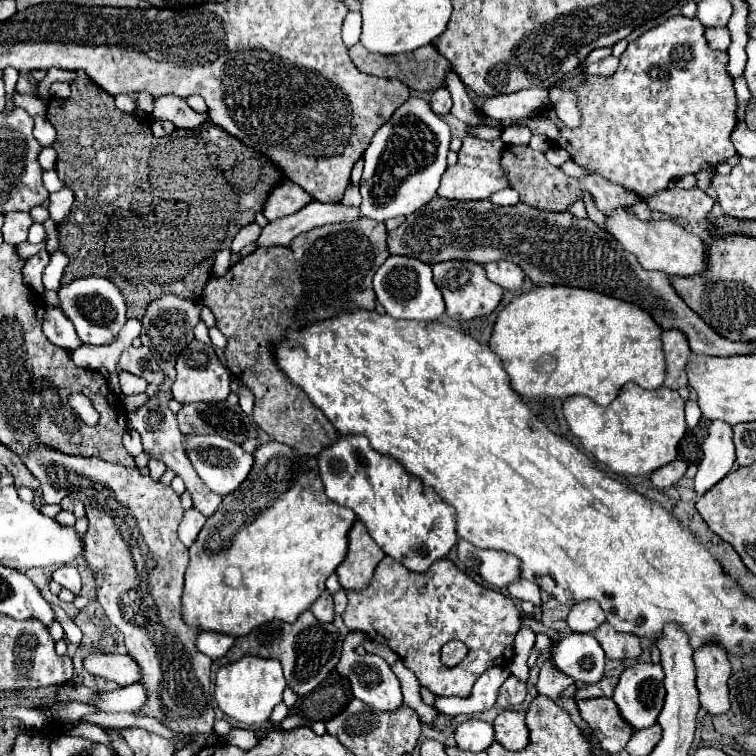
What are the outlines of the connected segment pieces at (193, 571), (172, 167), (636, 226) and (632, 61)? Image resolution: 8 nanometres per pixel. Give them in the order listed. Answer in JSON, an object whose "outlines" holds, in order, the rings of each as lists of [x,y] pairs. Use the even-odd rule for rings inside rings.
{"outlines":[[[[269,440],[265,444],[261,444],[257,450],[255,450],[255,462],[253,462],[253,468],[249,472],[249,476],[245,478],[245,482],[223,496],[217,512],[213,516],[207,518],[205,526],[201,528],[195,544],[189,548],[189,566],[187,566],[187,572],[185,572],[185,592],[183,592],[183,616],[185,616],[185,622],[187,624],[199,624],[203,630],[215,630],[215,632],[221,632],[221,634],[229,634],[229,636],[245,636],[249,634],[255,626],[261,626],[263,622],[269,622],[271,618],[279,618],[283,622],[295,622],[295,618],[309,610],[309,606],[321,596],[321,592],[325,590],[325,580],[337,570],[337,566],[345,560],[347,556],[347,546],[349,546],[349,530],[351,526],[355,524],[357,516],[353,510],[345,508],[345,506],[339,506],[335,504],[333,500],[329,500],[323,492],[323,482],[321,482],[321,476],[319,476],[319,466],[317,466],[317,458],[315,456],[303,456],[303,454],[297,454],[291,446],[285,446],[285,444],[279,444],[275,440]]],[[[77,74],[75,82],[71,84],[71,96],[69,98],[51,98],[47,104],[47,120],[53,124],[53,128],[57,130],[57,140],[53,144],[55,152],[57,152],[57,176],[65,182],[65,186],[69,186],[75,192],[75,202],[73,208],[69,212],[69,216],[59,224],[59,244],[61,250],[69,256],[69,264],[65,268],[65,276],[63,276],[63,284],[75,280],[75,278],[83,278],[83,276],[103,276],[109,278],[123,294],[125,304],[127,304],[127,316],[129,318],[141,318],[143,316],[143,306],[147,302],[151,302],[151,298],[157,298],[159,294],[177,294],[183,296],[187,300],[201,300],[201,292],[203,286],[209,280],[209,272],[213,268],[215,256],[219,250],[225,250],[231,246],[235,234],[249,222],[255,220],[255,214],[263,210],[263,202],[269,194],[269,190],[279,184],[283,180],[283,176],[279,174],[279,170],[273,168],[271,162],[259,162],[259,154],[253,152],[251,148],[243,146],[239,140],[235,140],[233,136],[229,136],[227,132],[219,130],[217,126],[213,126],[209,120],[205,122],[205,126],[199,126],[195,130],[173,130],[173,134],[167,134],[163,138],[155,138],[151,132],[149,118],[145,118],[143,122],[137,122],[135,114],[125,114],[115,106],[115,100],[111,94],[107,94],[105,90],[101,90],[87,74]]],[[[627,206],[605,212],[607,232],[613,234],[627,252],[635,254],[645,270],[659,270],[669,276],[693,276],[705,270],[705,242],[687,232],[675,220],[639,220]]],[[[673,16],[647,30],[631,46],[627,46],[613,76],[591,78],[587,72],[581,72],[577,78],[563,84],[563,88],[575,88],[579,94],[579,108],[583,112],[583,122],[579,128],[567,128],[557,118],[553,108],[531,120],[519,122],[517,126],[529,126],[533,134],[547,134],[549,142],[565,148],[577,164],[599,172],[603,178],[621,184],[641,198],[647,198],[667,188],[671,180],[699,172],[705,162],[721,164],[737,154],[731,144],[731,132],[737,124],[735,90],[725,64],[727,54],[707,46],[705,26],[699,24],[697,18]]]]}

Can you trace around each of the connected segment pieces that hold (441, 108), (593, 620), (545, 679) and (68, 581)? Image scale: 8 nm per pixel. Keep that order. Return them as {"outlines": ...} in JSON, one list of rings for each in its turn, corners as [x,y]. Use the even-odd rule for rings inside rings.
{"outlines":[[[[439,88],[431,94],[431,108],[435,114],[439,114],[439,116],[449,114],[451,106],[453,106],[453,102],[451,102],[451,94],[447,88]]],[[[595,600],[577,602],[567,616],[571,632],[593,632],[603,620],[605,620],[605,614],[599,602]]],[[[553,650],[549,652],[549,656],[545,658],[545,662],[543,662],[543,666],[541,666],[537,690],[539,690],[539,694],[545,694],[545,696],[549,696],[551,700],[557,700],[559,694],[573,684],[573,680],[571,680],[567,674],[563,674],[563,672],[553,664],[551,656],[553,656]]],[[[61,566],[61,568],[57,568],[55,574],[53,574],[53,580],[57,584],[61,584],[63,588],[71,590],[75,596],[81,594],[83,584],[81,584],[81,578],[79,578],[79,572],[77,572],[75,566]]]]}

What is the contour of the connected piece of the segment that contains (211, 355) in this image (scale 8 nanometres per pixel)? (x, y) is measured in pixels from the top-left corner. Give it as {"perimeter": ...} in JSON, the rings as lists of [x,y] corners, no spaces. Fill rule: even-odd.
{"perimeter":[[[193,340],[177,358],[177,378],[173,384],[173,398],[181,404],[191,402],[223,402],[231,392],[231,374],[217,358],[215,350],[199,340]]]}

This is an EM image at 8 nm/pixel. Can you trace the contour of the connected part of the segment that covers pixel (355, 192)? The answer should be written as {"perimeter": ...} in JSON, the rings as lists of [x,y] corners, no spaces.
{"perimeter":[[[351,184],[347,190],[345,190],[345,196],[341,198],[341,204],[343,206],[357,206],[359,204],[359,188],[355,184]]]}

